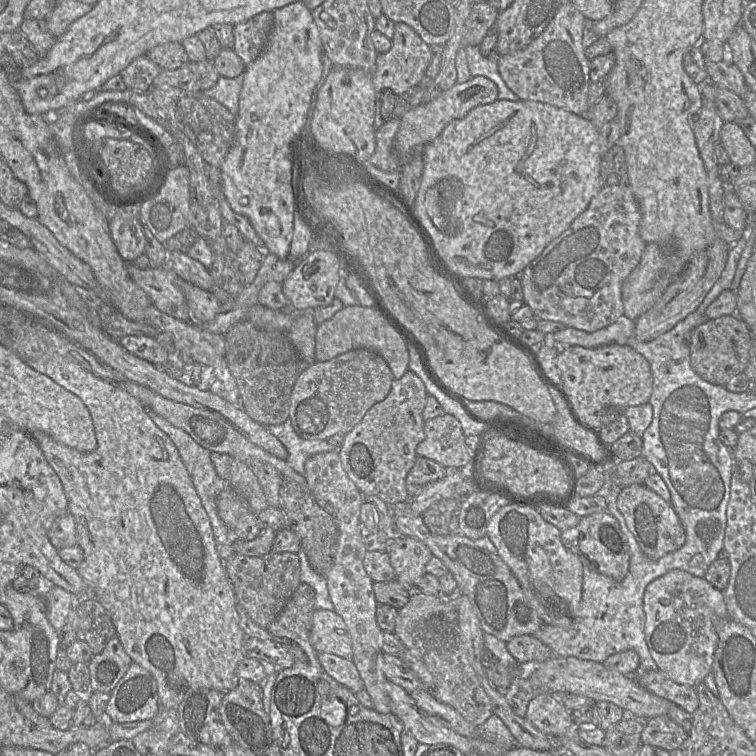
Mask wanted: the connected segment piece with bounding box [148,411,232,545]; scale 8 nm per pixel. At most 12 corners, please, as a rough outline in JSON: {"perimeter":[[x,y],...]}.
{"perimeter":[[148,411],[170,437],[210,519],[218,545],[232,532],[220,519],[217,496],[229,487],[211,451],[186,431]]}

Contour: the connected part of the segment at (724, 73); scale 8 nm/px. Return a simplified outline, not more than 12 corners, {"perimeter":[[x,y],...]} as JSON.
{"perimeter":[[705,57],[709,81],[741,98],[750,89],[733,62]]}

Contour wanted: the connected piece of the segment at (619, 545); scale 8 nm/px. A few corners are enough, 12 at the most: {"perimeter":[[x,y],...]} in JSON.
{"perimeter":[[607,511],[582,517],[561,541],[617,582],[629,571],[630,550]]}

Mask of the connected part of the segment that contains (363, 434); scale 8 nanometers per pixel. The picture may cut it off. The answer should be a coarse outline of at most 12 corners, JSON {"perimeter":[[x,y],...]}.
{"perimeter":[[407,370],[345,435],[363,495],[409,499],[427,396]]}

